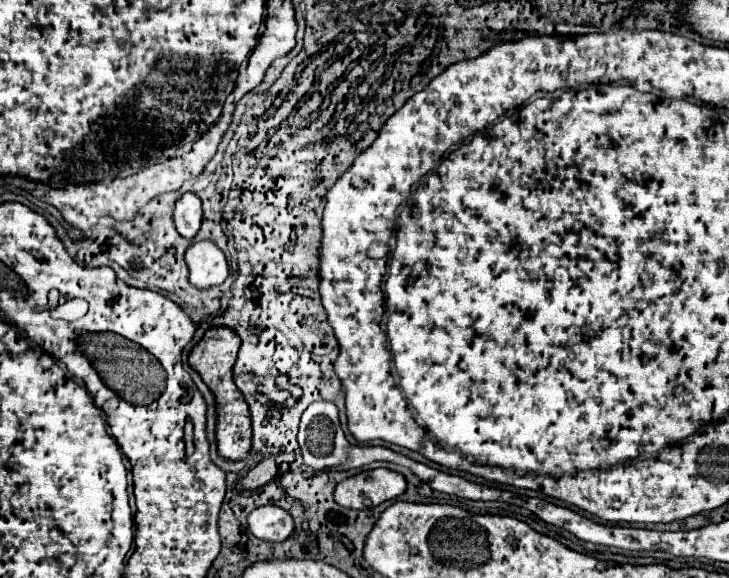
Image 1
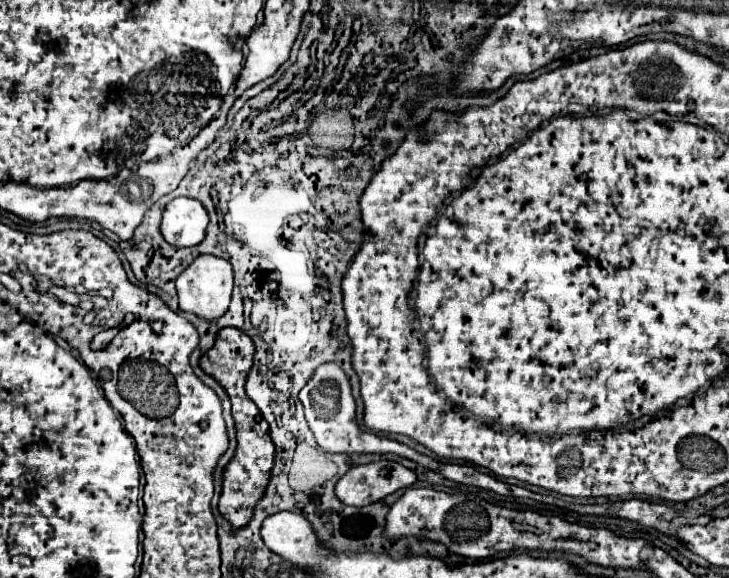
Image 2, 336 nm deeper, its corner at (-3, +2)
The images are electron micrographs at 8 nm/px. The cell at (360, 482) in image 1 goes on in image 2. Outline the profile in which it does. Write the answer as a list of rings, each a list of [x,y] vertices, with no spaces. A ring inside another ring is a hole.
[[[396,461],[358,465],[352,467],[344,477],[340,477],[340,481],[336,483],[336,497],[344,505],[364,507],[368,503],[384,499],[398,489],[412,487],[414,481],[414,471]]]

